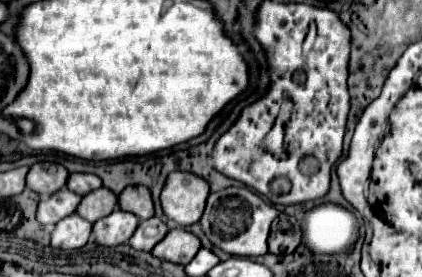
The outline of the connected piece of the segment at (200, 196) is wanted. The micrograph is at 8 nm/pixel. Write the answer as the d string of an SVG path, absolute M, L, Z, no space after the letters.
M174 171L168 175L166 185L160 193L162 211L168 219L176 221L182 227L188 227L200 219L208 193L210 189L206 179L194 173Z

